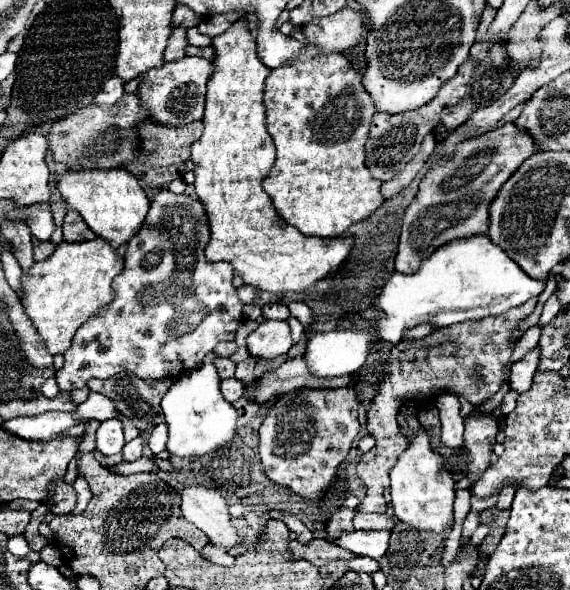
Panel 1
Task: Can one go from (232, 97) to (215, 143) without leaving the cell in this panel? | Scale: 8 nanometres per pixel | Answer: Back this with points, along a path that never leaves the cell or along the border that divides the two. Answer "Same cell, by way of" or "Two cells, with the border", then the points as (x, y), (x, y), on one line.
Same cell, by way of (224, 120)

